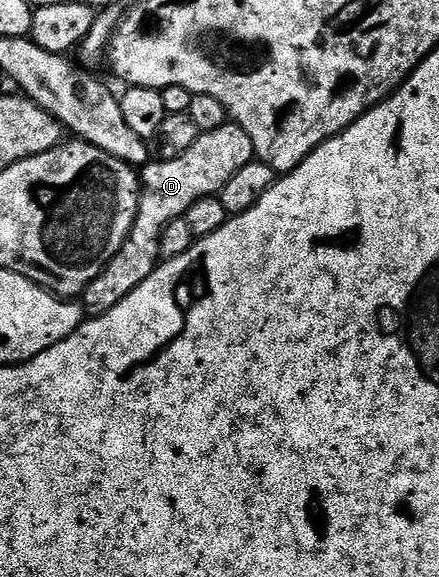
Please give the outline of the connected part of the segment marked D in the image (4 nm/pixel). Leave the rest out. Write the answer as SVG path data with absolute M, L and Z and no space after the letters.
M230 122L219 126L219 130L203 132L195 146L191 146L191 150L187 150L187 154L180 158L171 162L153 160L144 165L139 172L141 201L137 207L137 217L131 226L131 234L123 242L115 258L107 262L99 278L92 280L80 297L79 303L84 308L86 317L102 316L115 310L115 306L119 306L119 302L123 302L123 298L127 298L131 290L143 286L143 282L151 278L161 260L159 242L166 226L173 220L182 219L185 211L195 206L195 202L220 194L223 186L227 186L231 178L235 178L238 170L253 159L253 147L251 138L247 138L247 130Z

